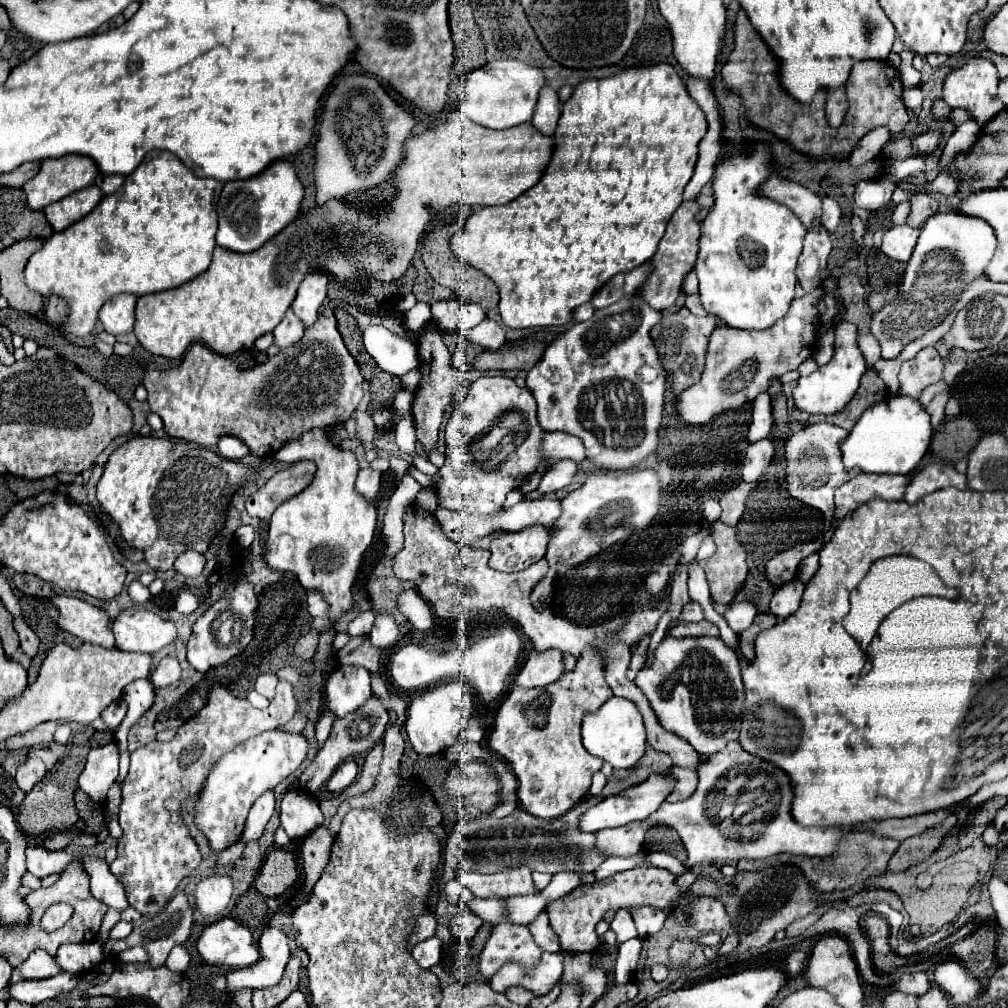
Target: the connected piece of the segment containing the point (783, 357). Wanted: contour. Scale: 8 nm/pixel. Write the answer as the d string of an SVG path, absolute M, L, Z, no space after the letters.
M820 287L812 295L804 295L800 299L794 299L790 305L790 311L774 323L770 329L762 331L744 331L734 327L716 327L706 353L706 365L702 371L702 377L696 385L684 389L680 397L676 399L676 411L678 415L692 425L704 425L714 415L720 415L724 411L736 411L744 403L754 401L758 393L768 389L768 383L772 377L782 377L784 373L796 369L810 353L814 351L818 343L818 309L816 303L824 295L824 289Z

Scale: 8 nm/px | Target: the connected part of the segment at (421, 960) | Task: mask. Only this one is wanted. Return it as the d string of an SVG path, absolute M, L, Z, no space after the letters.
M430 937L414 947L414 959L418 961L418 965L422 965L422 969L430 969L432 965L436 965L440 961L440 953L442 943L438 937Z

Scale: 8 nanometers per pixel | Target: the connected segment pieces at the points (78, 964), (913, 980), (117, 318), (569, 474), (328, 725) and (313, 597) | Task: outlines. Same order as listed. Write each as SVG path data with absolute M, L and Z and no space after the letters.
M100 941L80 943L80 945L78 943L66 943L66 945L62 945L62 949L58 949L54 959L62 971L82 973L82 971L96 969L102 963L104 955L102 955Z
M916 971L916 973L906 973L896 981L896 989L904 991L904 993L914 993L914 995L922 995L928 993L932 989L932 981L928 979L926 973Z
M120 293L102 305L98 319L102 321L104 329L112 335L130 333L134 327L134 307L136 297L128 293Z
M570 459L554 463L548 469L548 473L542 477L538 491L544 495L544 493L554 493L554 491L570 485L574 481L576 471L578 471L578 465L574 461L570 461Z
M326 709L324 713L322 713L322 717L320 717L320 721L318 721L318 725L316 725L316 741L318 741L318 749L322 749L322 745L324 745L324 741L328 739L328 735L330 735L330 729L332 729L332 723L334 723L334 715Z
M308 591L308 615L310 617L326 617L326 603L322 601L322 597L318 593Z

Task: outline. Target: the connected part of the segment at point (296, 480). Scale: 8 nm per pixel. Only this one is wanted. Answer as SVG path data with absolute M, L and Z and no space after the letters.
M296 461L288 469L278 471L274 477L266 481L254 495L248 497L246 501L246 511L250 517L258 517L268 521L274 509L290 499L290 495L300 493L312 483L312 477L316 473L316 465L312 461Z

